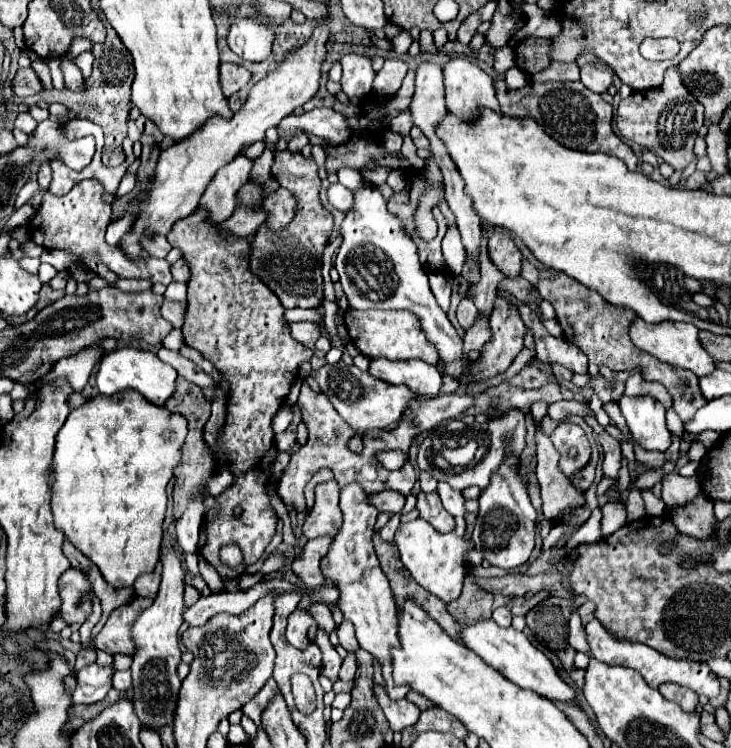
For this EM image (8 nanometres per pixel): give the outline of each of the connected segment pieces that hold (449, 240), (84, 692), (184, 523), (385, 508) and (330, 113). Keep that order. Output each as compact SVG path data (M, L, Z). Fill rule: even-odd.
M456 226L448 228L448 232L442 240L442 252L444 252L444 260L446 260L448 268L450 268L450 256L452 256L452 276L462 276L466 250L460 242L460 232L456 230Z
M90 664L82 668L76 676L76 690L72 694L72 700L76 704L94 704L102 700L110 688L112 688L110 672L106 668L100 668L98 664Z
M198 498L198 500L188 504L188 510L176 522L178 544L180 544L184 554L196 554L198 552L198 536L200 536L200 528L202 528L202 512L204 512L204 502L202 502L202 498Z
M388 490L388 492L382 492L380 496L376 496L376 508L380 512L388 512L388 514L398 514L402 508L404 508L404 502L406 498L396 492L396 490Z
M314 108L300 116L290 114L278 124L278 128L284 132L290 132L290 130L310 132L318 138L330 140L332 144L344 144L350 138L350 128L346 118L334 112L332 108Z

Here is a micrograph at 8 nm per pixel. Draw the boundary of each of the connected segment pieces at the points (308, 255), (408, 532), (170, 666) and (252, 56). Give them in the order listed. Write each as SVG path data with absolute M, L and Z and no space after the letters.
M290 150L276 152L276 160L272 166L272 174L278 178L280 186L294 192L298 200L298 214L284 232L268 232L268 228L260 226L252 236L252 252L250 252L250 268L272 292L280 298L284 308L316 308L322 304L322 274L320 274L320 258L328 244L332 232L332 214L320 204L318 190L318 166L312 158L304 158L302 154L294 154Z
M438 482L438 494L444 508L456 518L456 528L450 534L438 534L428 522L418 518L414 522L400 524L394 540L398 544L402 564L412 574L412 578L434 596L440 596L444 602L454 602L462 590L462 576L468 572L466 554L474 550L474 544L466 538L466 508L462 492L450 488L446 482Z
M172 548L162 554L162 582L158 596L150 608L146 608L132 626L132 642L136 646L132 658L132 704L140 718L142 728L160 732L164 726L172 724L178 708L178 692L182 680L178 678L178 666L182 662L182 652L178 644L178 628L182 624L180 616L184 612L184 570Z
M244 18L230 28L228 46L232 52L250 62L260 62L270 54L274 34L264 20Z

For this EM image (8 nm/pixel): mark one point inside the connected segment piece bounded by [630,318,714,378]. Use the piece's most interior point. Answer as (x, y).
(676, 343)

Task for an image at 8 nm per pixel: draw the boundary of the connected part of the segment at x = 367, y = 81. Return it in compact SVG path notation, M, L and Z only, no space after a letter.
M346 54L342 56L342 92L350 98L350 102L360 104L364 96L372 92L374 70L372 60L364 54Z

